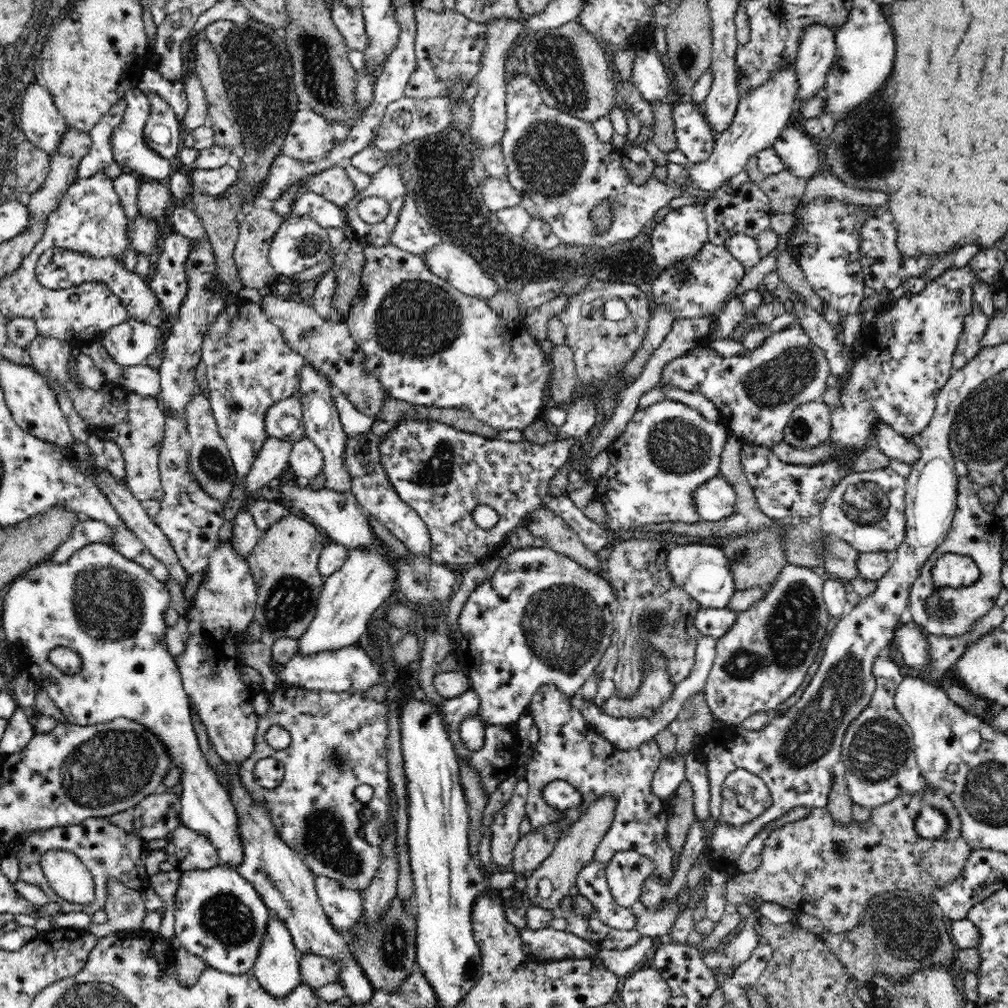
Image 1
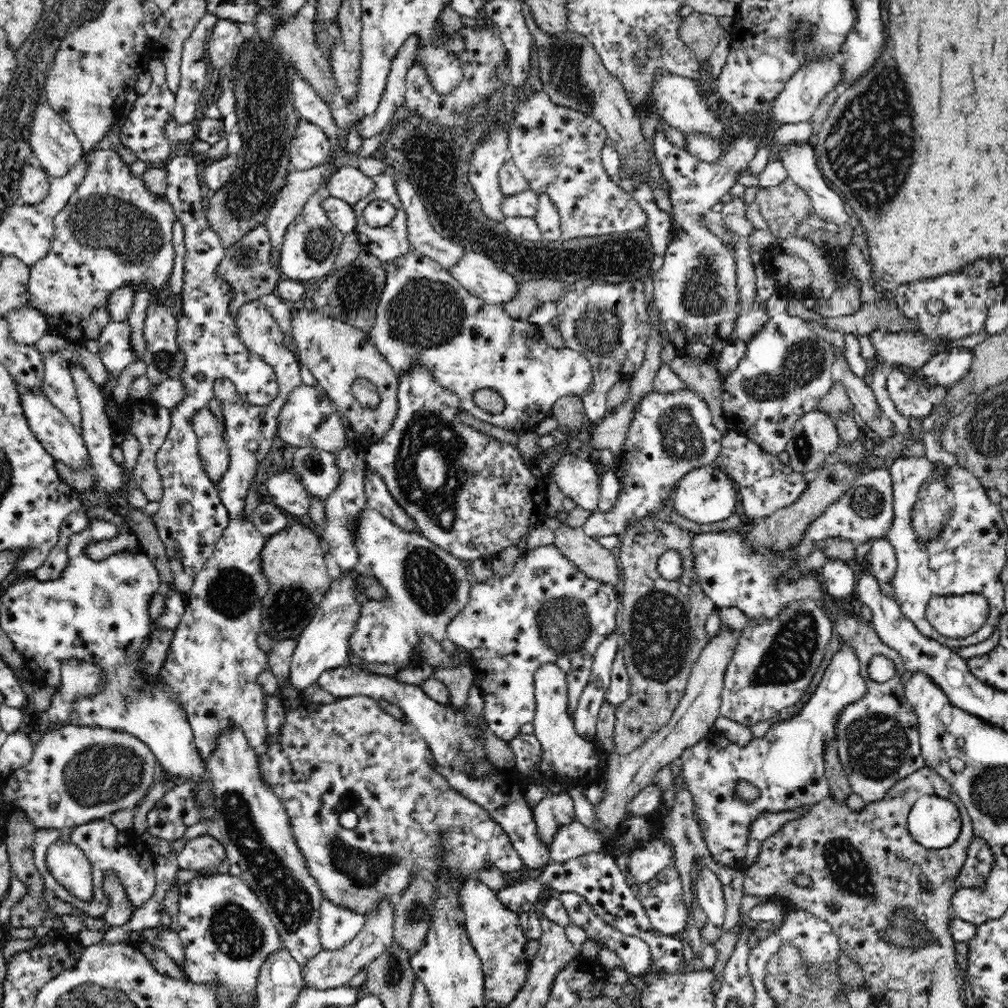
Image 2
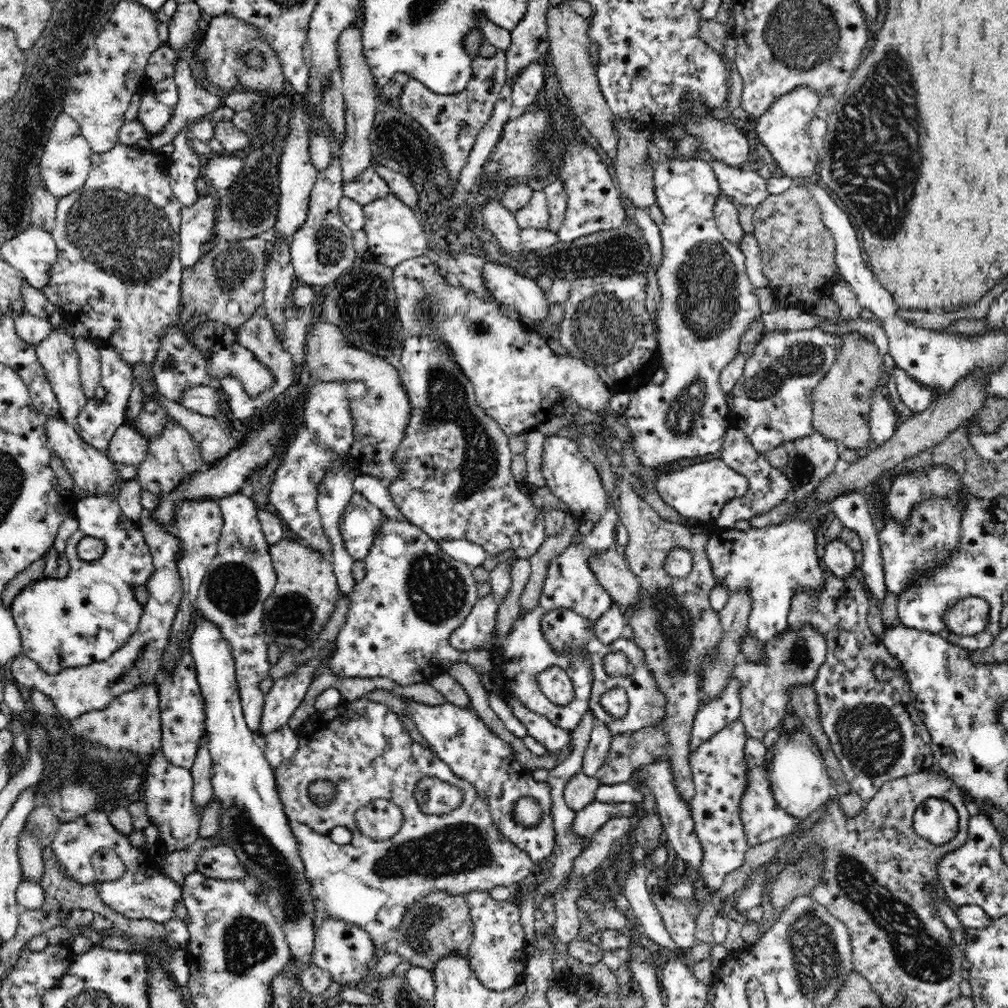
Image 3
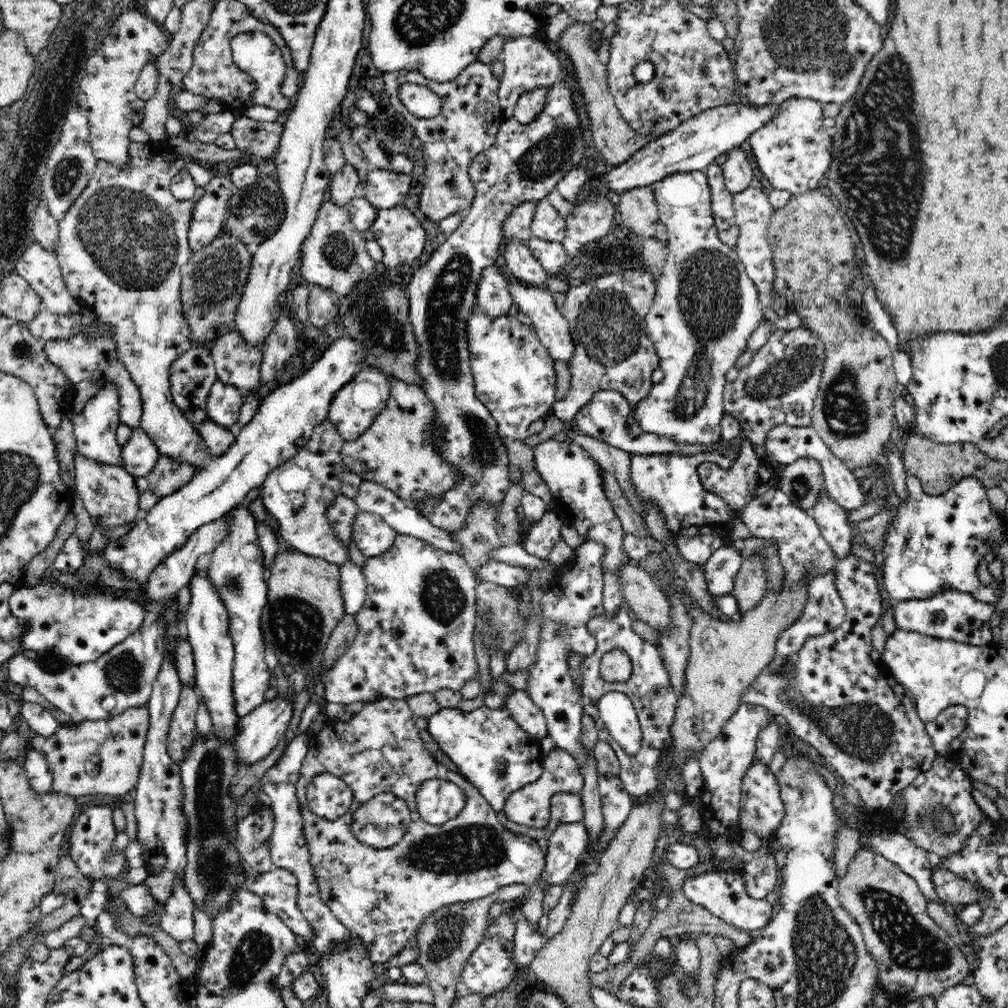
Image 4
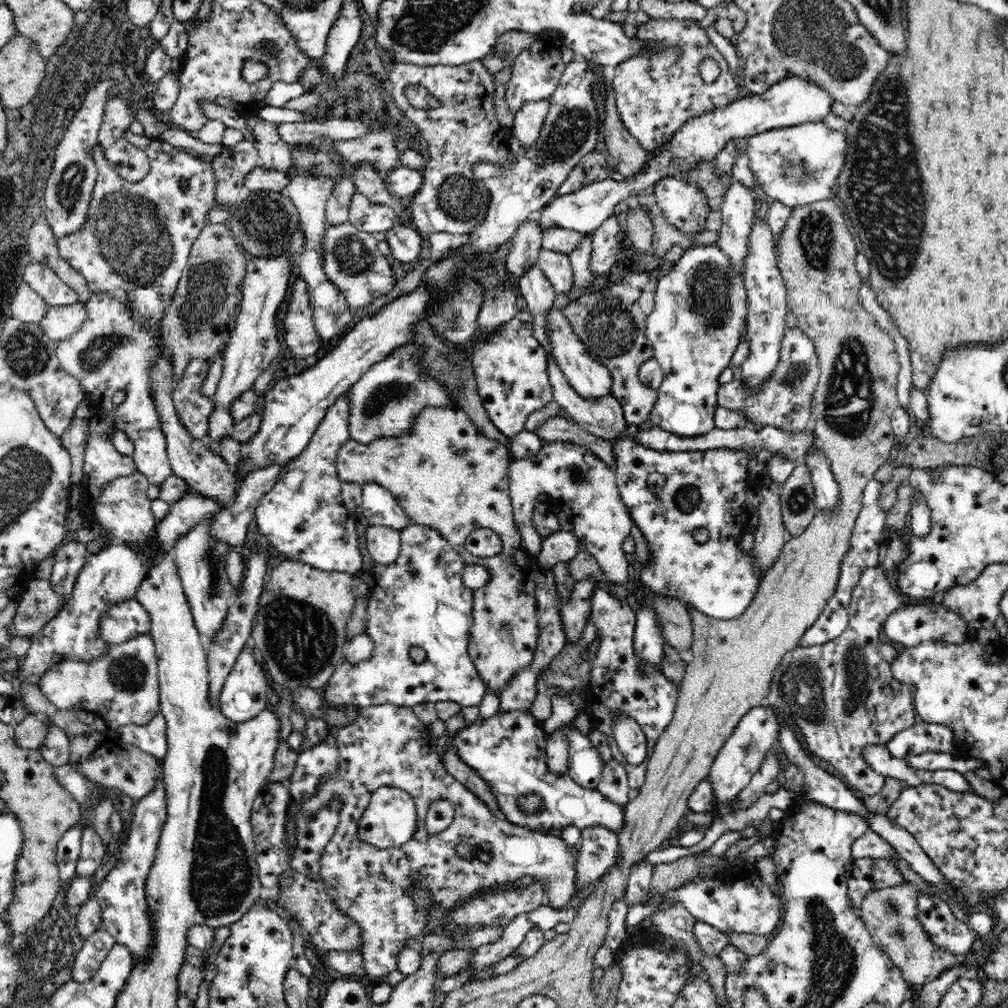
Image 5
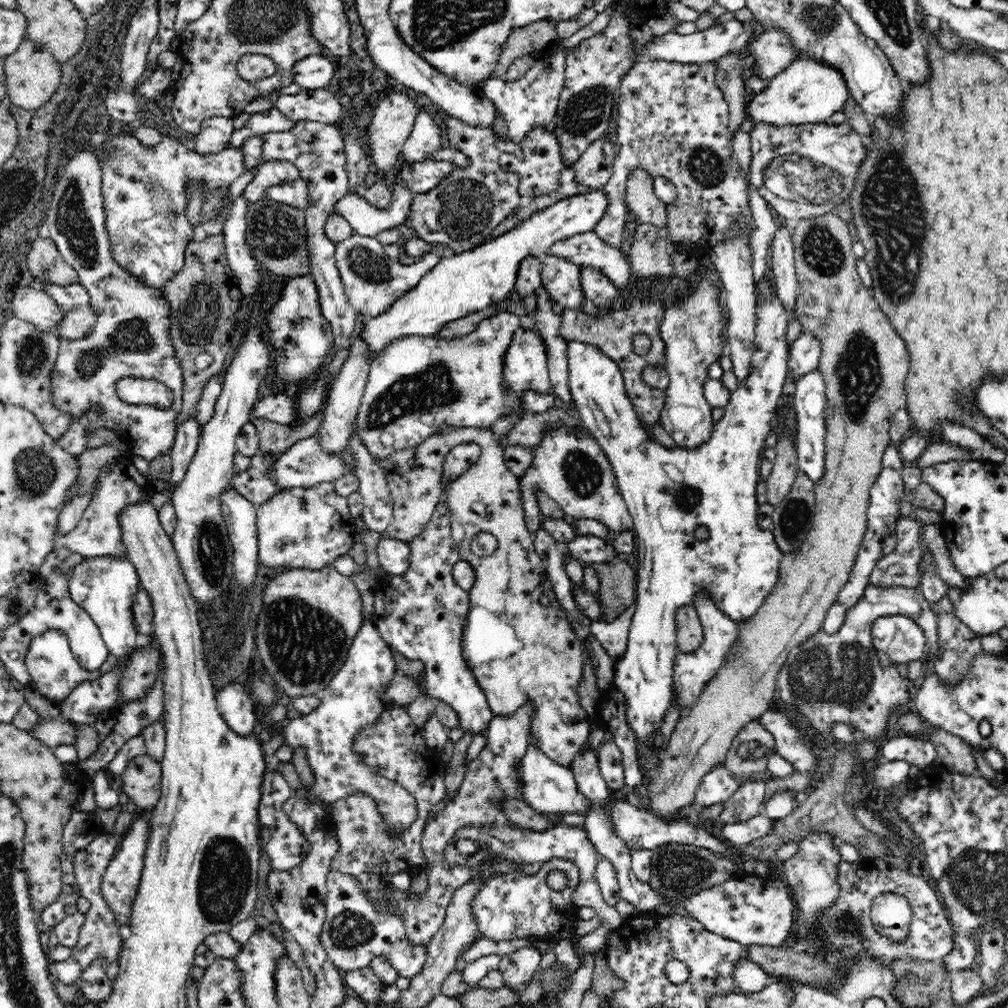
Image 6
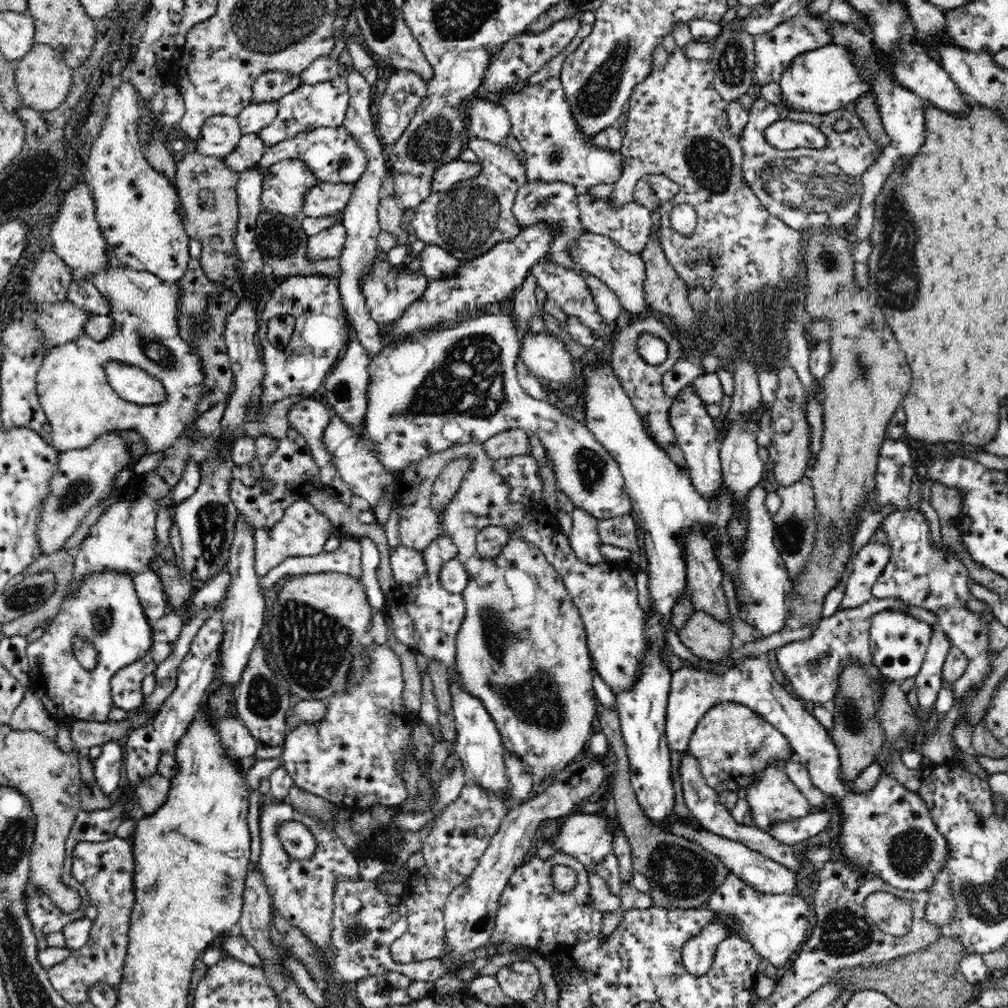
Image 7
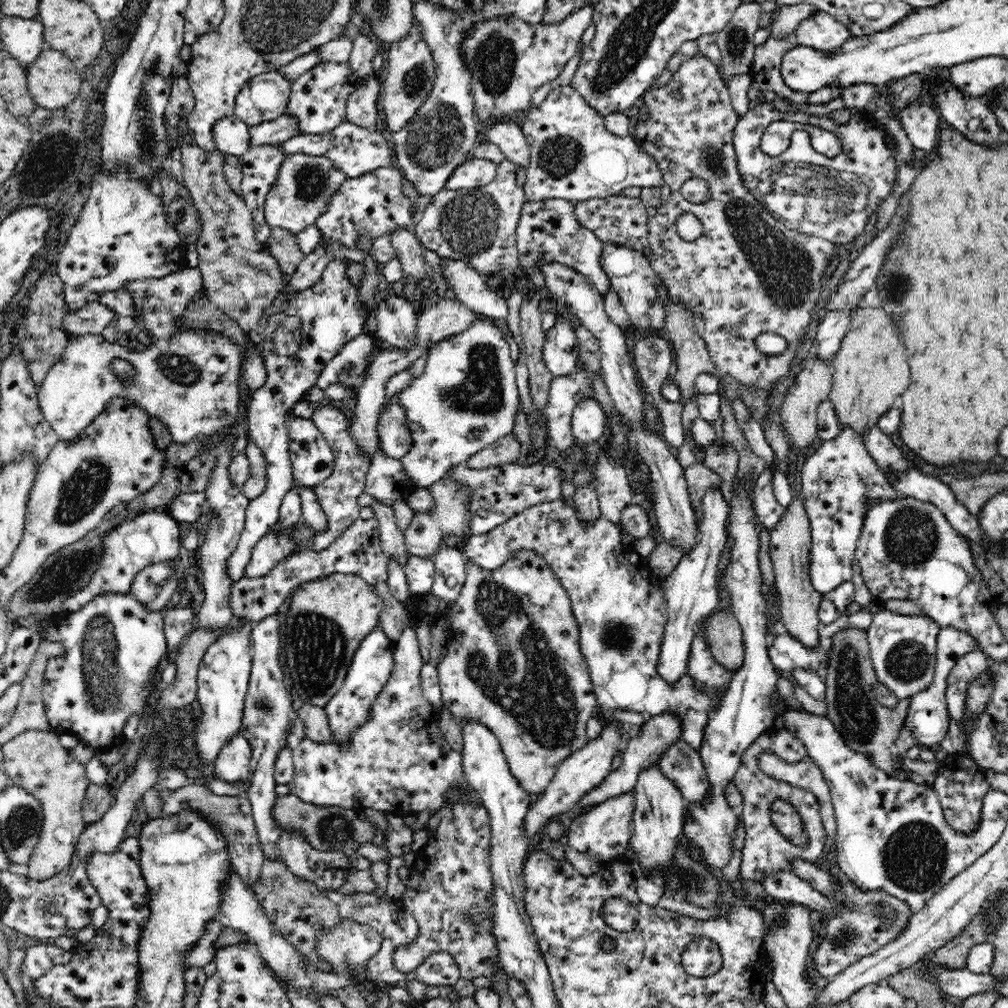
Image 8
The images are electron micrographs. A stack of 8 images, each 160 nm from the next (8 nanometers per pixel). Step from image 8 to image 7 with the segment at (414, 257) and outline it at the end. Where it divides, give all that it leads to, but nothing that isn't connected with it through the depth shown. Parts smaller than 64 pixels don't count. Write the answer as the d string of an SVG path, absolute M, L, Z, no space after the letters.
M382 197L378 202L378 220L381 230L386 230L397 238L397 244L407 247L412 242L413 234L407 229L407 222L402 211L396 207L392 197Z

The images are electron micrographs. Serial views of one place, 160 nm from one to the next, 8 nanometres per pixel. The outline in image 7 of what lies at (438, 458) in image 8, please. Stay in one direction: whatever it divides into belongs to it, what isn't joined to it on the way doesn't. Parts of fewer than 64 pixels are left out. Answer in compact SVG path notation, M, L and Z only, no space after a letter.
M474 314L468 316L461 321L460 325L456 328L446 329L442 331L423 331L423 332L412 332L407 335L407 338L400 340L400 342L392 343L388 347L384 347L383 350L373 358L369 363L369 384L368 384L368 394L367 394L367 414L365 415L365 429L368 429L368 436L372 439L372 446L374 447L374 452L380 464L384 465L391 472L404 470L406 466L412 466L414 462L420 462L422 458L426 458L428 454L436 454L437 451L446 450L446 448L452 448L458 443L468 443L468 442L486 442L490 440L492 436L504 430L510 429L527 429L530 432L538 434L538 439L542 440L544 448L548 450L548 454L552 456L556 468L556 482L560 486L560 490L572 498L574 502L574 508L582 507L590 515L596 517L599 520L614 518L615 516L630 515L632 512L632 503L630 497L625 492L625 481L620 472L620 467L610 453L606 451L604 446L596 440L596 437L588 430L582 422L574 420L572 416L568 414L563 414L563 412L553 406L548 401L544 402L542 400L536 400L530 397L522 388L517 381L517 371L516 362L517 357L520 352L520 342L518 340L518 334L516 333L516 327L513 315L494 315L494 314L484 314L481 316L475 316Z

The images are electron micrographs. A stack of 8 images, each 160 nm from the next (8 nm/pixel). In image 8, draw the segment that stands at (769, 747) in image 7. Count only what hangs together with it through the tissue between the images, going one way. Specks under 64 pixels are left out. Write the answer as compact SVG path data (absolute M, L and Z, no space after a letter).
M558 499L543 502L525 508L506 522L486 534L474 534L461 543L455 540L467 562L475 563L486 570L496 570L502 566L516 550L527 548L535 550L552 567L556 576L563 582L564 588L571 598L572 612L576 623L580 624L579 645L587 662L593 690L596 695L596 705L603 716L610 717L614 710L632 710L632 712L647 712L651 716L664 714L666 710L674 710L682 718L682 738L698 752L703 744L703 730L714 710L720 706L722 696L718 691L699 686L690 674L682 674L680 680L668 683L660 678L658 666L661 640L668 623L666 599L660 589L661 581L652 573L648 559L642 558L634 549L633 544L622 544L620 527L604 517L598 517L591 523L580 521L574 502Z

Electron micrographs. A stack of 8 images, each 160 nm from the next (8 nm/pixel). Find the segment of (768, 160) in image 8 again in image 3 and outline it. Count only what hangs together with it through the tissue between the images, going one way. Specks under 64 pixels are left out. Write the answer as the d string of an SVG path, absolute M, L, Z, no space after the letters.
M798 86L788 94L777 98L761 117L757 117L758 121L753 128L760 142L772 154L779 170L788 178L792 178L795 183L804 183L808 179L816 178L814 172L818 169L820 142L808 138L806 128L810 120L816 118L819 99L820 96L811 87Z

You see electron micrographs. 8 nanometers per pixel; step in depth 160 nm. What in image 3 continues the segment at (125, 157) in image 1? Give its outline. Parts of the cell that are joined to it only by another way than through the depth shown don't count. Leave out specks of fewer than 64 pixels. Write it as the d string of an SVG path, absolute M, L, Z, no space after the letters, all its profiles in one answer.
M164 78L163 81L147 84L145 94L141 94L140 108L138 108L138 122L146 129L144 138L149 140L152 135L159 133L164 125L170 120L174 114L176 105L178 104L178 89L173 78Z

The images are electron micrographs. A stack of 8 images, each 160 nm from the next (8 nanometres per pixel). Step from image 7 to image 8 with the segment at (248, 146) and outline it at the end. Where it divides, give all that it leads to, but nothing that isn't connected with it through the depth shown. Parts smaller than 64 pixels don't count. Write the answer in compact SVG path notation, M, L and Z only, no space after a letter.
M290 113L263 122L256 126L249 126L248 134L250 137L250 147L258 145L280 145L289 138L298 136L298 119Z

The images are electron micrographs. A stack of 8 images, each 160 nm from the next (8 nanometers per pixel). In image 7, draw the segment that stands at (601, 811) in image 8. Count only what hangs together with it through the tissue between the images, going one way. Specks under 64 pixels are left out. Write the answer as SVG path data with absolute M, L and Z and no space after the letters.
M576 812L562 824L553 850L576 858L588 872L594 872L595 866L613 852L612 834L609 818Z

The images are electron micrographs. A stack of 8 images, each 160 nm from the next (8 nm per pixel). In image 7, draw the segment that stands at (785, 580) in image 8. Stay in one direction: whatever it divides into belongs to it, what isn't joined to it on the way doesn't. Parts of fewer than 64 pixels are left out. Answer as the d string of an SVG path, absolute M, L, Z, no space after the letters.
M809 475L804 476L792 486L781 486L774 492L782 499L778 512L771 516L775 530L775 545L787 566L789 579L792 580L800 574L801 567L808 562L808 556L812 552L813 543L816 540L815 494Z

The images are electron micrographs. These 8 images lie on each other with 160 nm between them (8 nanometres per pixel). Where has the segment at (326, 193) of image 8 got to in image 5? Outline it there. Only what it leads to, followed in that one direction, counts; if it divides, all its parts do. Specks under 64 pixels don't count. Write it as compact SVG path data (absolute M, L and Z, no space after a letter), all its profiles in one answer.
M256 117L247 118L248 127L254 133L254 147L259 153L259 165L278 172L286 172L291 165L291 148L278 134L277 124Z

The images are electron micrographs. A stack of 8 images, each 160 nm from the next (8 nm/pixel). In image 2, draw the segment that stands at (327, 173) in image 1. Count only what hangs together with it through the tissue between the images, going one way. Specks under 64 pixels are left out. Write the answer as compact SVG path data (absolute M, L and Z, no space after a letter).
M342 166L332 174L324 190L328 196L354 206L358 200L366 198L372 192L373 186L374 179L362 174L358 167Z

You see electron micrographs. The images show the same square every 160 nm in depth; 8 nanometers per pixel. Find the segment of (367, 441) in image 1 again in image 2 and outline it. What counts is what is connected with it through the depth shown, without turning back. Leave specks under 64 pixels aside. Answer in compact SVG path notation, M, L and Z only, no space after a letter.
M367 468L365 470L365 492L367 506L375 511L380 512L383 517L389 521L414 533L420 533L415 520L412 520L407 512L404 512L395 498L388 493L388 487L384 479L378 475L378 472Z

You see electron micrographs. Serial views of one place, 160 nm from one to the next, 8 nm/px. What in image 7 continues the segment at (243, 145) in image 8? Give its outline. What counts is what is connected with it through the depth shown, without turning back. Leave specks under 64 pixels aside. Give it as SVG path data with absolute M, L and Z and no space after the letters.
M214 115L207 118L192 149L203 156L222 159L228 157L236 150L236 145L243 135L236 119L237 117L230 115Z

